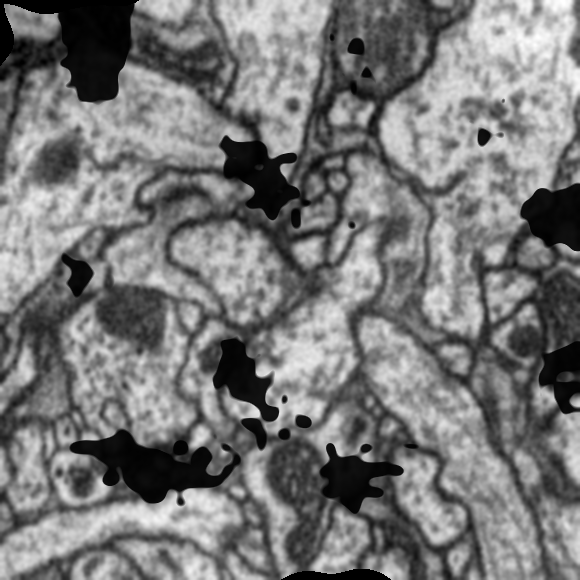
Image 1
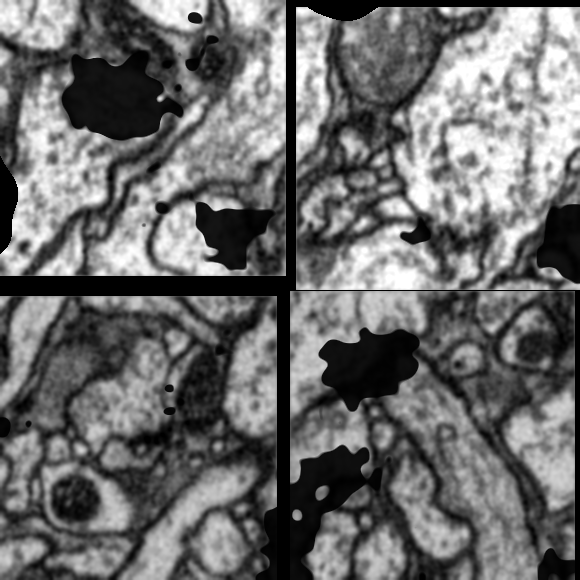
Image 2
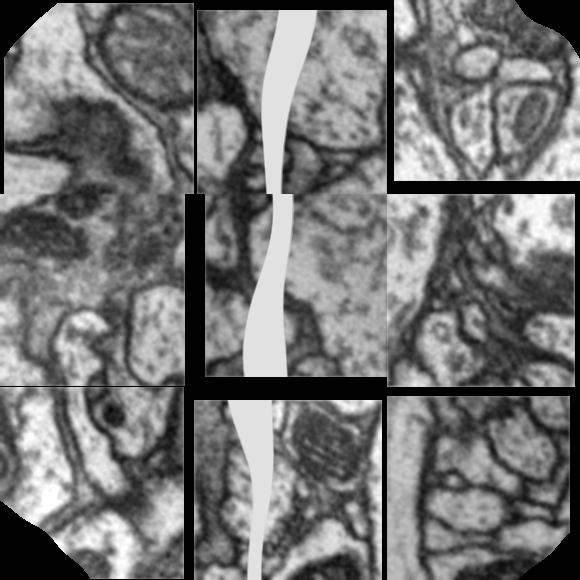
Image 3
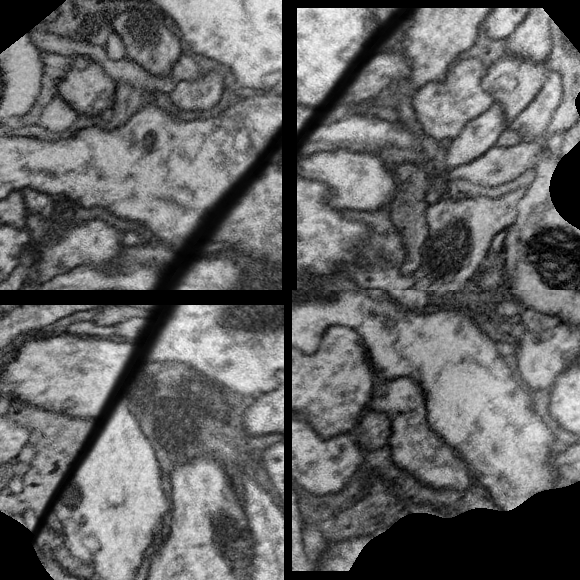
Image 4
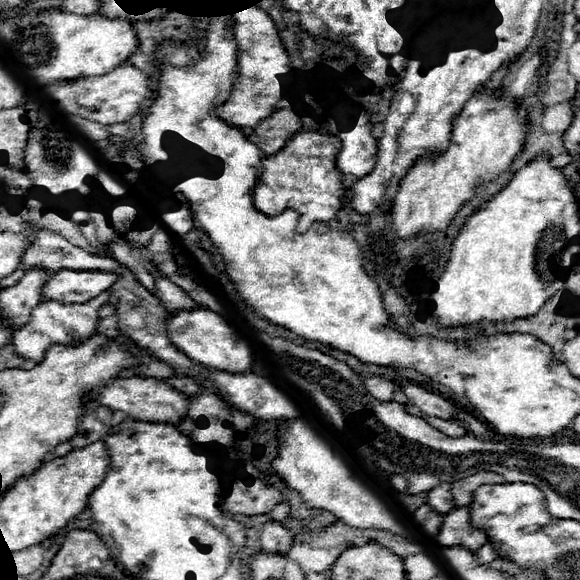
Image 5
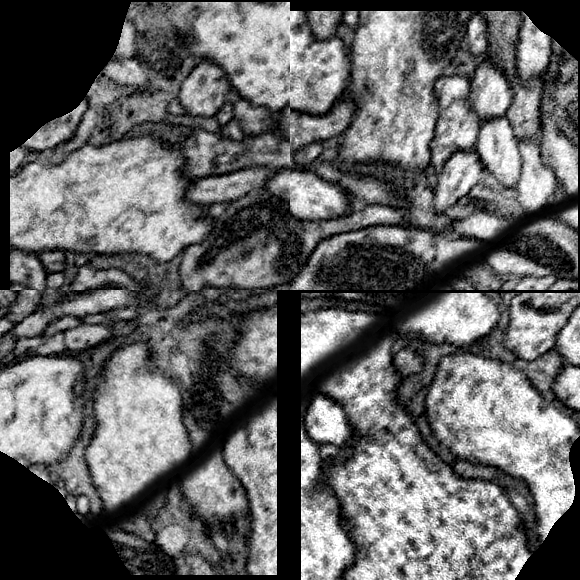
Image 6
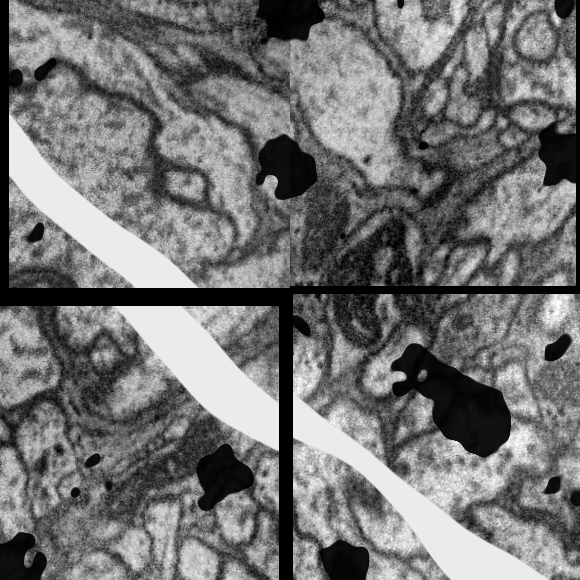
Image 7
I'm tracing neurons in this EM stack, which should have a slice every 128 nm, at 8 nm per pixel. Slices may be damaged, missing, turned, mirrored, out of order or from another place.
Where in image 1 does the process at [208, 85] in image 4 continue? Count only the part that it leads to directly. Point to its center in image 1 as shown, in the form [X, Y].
[505, 289]

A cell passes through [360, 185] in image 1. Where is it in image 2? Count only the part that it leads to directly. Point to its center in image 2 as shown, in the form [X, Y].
[396, 208]

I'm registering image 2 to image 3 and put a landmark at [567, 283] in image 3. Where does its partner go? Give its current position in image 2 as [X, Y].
[477, 484]

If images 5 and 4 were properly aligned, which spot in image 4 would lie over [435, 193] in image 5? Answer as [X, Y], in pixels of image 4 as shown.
[192, 464]

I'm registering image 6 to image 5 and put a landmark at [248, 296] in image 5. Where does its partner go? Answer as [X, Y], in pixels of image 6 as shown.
[344, 310]

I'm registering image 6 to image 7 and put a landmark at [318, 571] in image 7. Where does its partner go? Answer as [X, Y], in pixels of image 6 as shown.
[453, 91]

